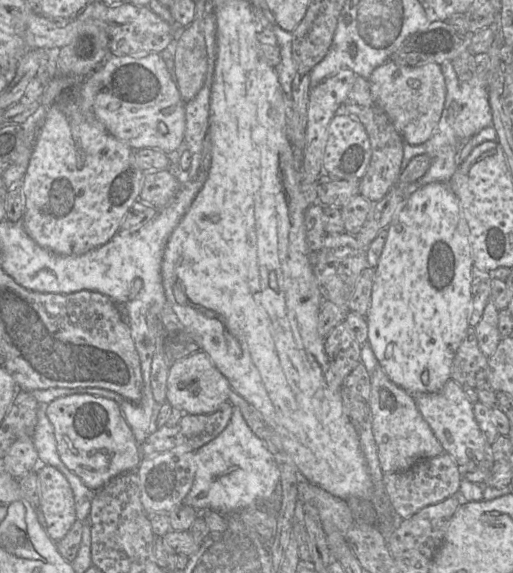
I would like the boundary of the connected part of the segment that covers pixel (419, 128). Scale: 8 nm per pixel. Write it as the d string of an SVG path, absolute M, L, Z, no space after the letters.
M388 60L374 69L369 82L375 103L388 115L404 141L420 145L431 137L446 99L446 83L439 64L409 66Z

